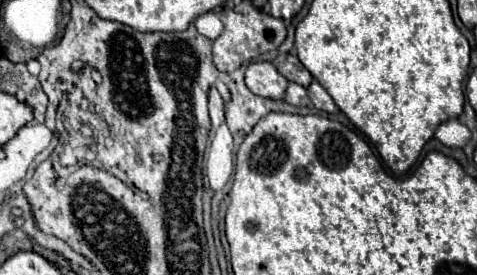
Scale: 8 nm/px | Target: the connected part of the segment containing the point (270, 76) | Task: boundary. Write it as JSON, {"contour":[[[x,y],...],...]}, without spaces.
{"contour":[[[250,63],[246,67],[246,87],[258,97],[282,99],[288,89],[288,79],[272,63]]]}

